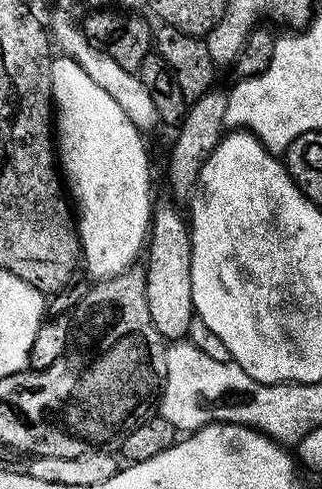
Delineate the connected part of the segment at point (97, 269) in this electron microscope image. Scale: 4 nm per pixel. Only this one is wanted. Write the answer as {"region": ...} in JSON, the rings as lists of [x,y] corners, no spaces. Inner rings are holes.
{"region":[[[63,55],[57,56],[52,63],[52,99],[58,165],[74,198],[74,209],[78,214],[83,268],[97,282],[120,277],[137,264],[136,256],[139,253],[141,256],[145,248],[152,223],[152,169],[148,166],[148,149],[143,141],[145,138],[126,117],[122,108],[114,103],[114,99],[102,91],[90,79],[90,75],[78,67],[78,63]]]}

